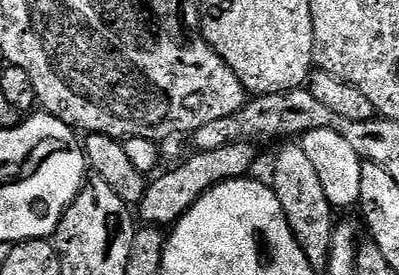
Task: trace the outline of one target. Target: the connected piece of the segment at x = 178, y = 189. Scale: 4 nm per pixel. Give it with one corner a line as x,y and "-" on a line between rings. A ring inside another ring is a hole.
239,142
237,144
229,144
225,147
217,148
216,151
194,152
194,156
189,158
185,163
159,176
156,180
154,178
148,184
146,193
137,206
138,218
141,221
143,219
144,221
142,222
151,227
167,227
175,224
175,222
190,209
196,199
203,196
203,194
213,186
219,185
221,182
246,176
255,161
255,147
252,142

